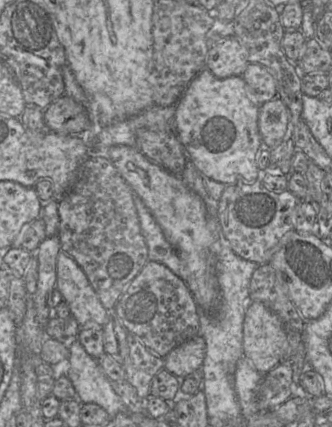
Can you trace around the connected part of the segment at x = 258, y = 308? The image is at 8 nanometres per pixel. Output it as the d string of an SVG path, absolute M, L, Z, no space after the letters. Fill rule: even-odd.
M248 301L242 326L243 356L262 375L281 361L287 336L280 317L259 301Z

